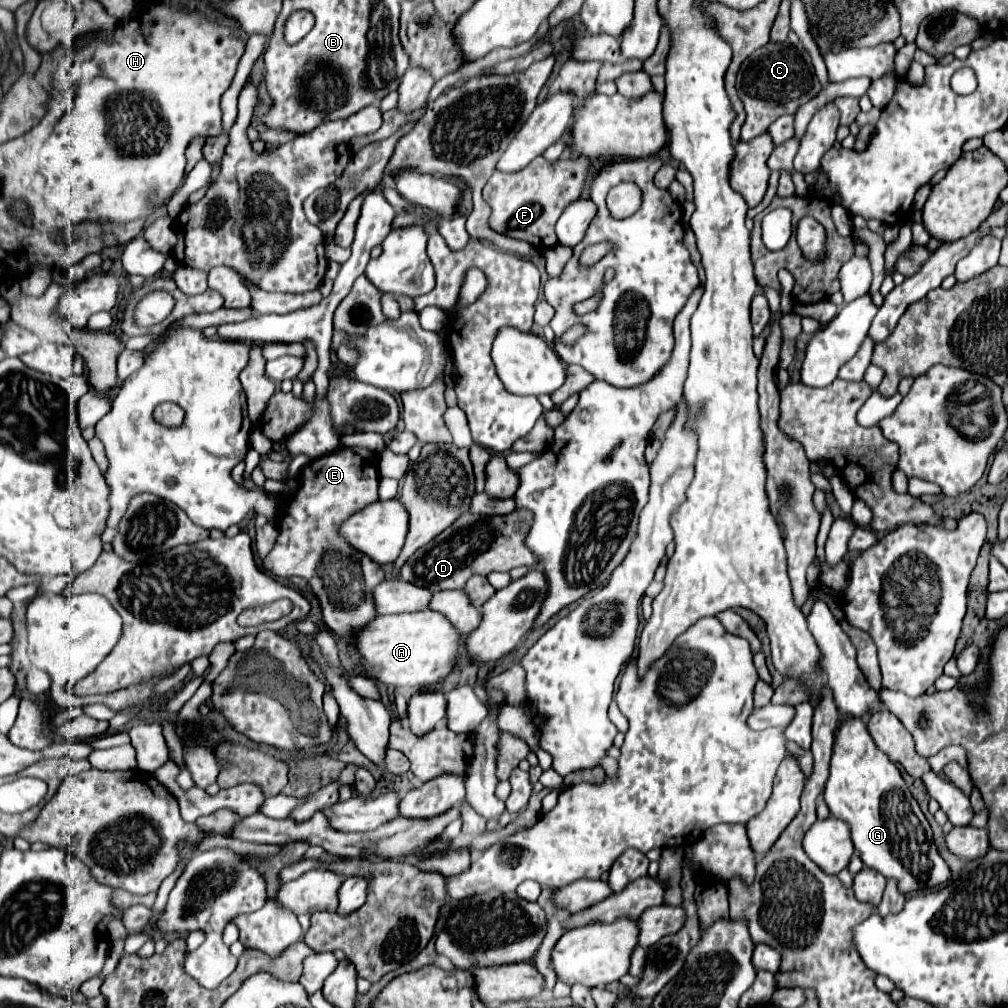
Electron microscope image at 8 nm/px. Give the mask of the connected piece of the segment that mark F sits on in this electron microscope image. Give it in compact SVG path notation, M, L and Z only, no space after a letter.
M536 157L528 167L516 173L494 171L490 181L484 187L484 201L492 207L490 227L502 235L526 241L538 249L548 249L558 243L554 225L562 215L562 209L576 201L584 191L588 177L588 159L564 159L564 161L546 161Z

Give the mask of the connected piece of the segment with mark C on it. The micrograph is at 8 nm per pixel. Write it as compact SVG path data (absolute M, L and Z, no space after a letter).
M768 43L748 55L738 71L736 79L738 97L746 109L746 121L742 125L740 141L750 141L768 131L768 127L786 113L796 113L800 105L814 99L822 85L814 73L810 57L806 53L798 53L794 47L784 47L780 43Z

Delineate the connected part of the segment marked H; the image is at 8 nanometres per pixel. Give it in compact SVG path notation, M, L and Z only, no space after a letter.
M162 1L147 2L146 22L141 21L139 12L134 10L123 19L110 37L92 41L84 49L69 53L57 47L42 54L35 74L46 91L42 117L50 89L62 91L64 87L72 87L76 91L74 107L58 121L40 155L40 173L46 179L44 199L60 211L68 223L80 223L84 219L134 221L152 215L180 187L188 143L196 135L212 137L222 131L220 97L232 83L236 65L244 53L244 41L236 39L234 33L222 25L186 15Z

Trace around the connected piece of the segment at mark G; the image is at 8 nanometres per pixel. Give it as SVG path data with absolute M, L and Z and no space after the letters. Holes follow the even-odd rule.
M846 717L836 731L824 799L832 817L848 823L854 849L860 853L862 863L868 869L882 873L886 879L896 879L900 893L908 895L912 891L936 889L952 879L952 871L936 849L932 829L924 813L910 795L898 767L880 749L876 749L862 719ZM888 793L890 815L882 815L884 797Z

